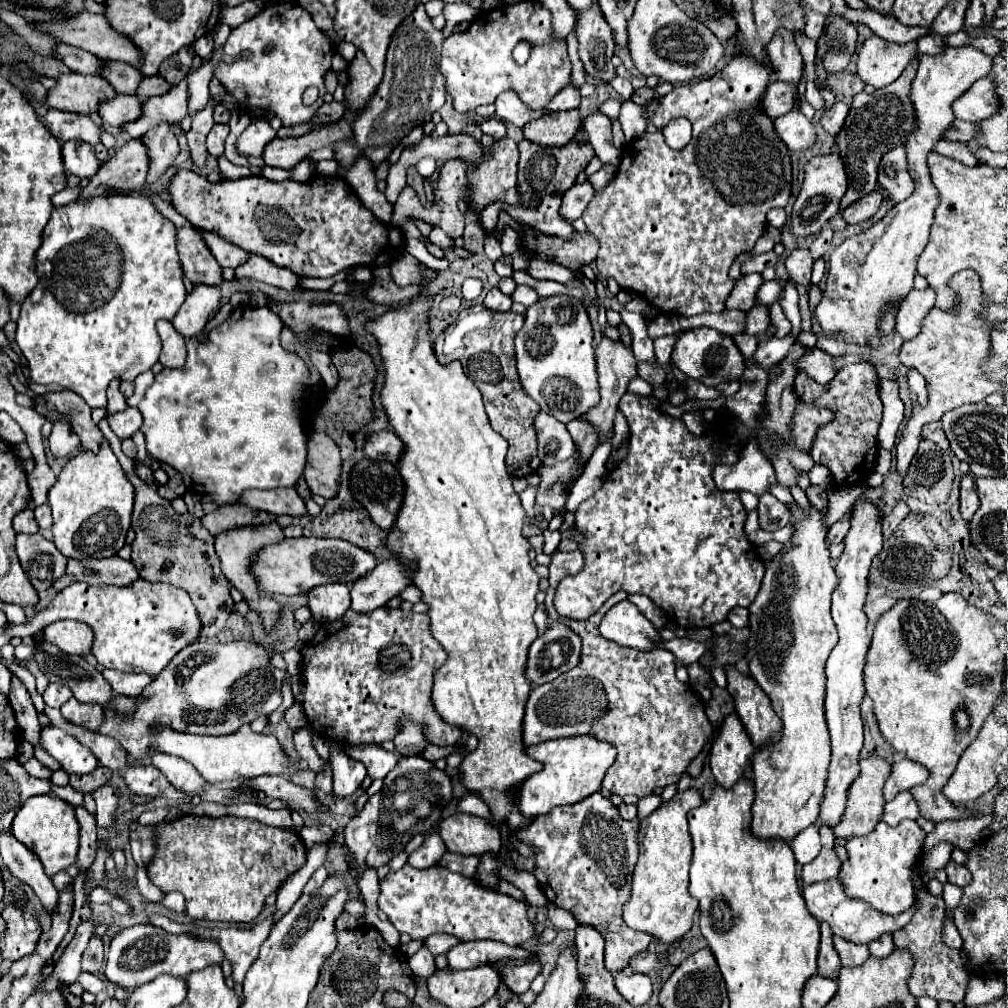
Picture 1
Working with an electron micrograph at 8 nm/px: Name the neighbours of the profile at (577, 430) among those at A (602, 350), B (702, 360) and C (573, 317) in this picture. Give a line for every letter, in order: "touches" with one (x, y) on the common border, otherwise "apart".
A: touches (594, 426)
B: apart
C: touches (573, 419)

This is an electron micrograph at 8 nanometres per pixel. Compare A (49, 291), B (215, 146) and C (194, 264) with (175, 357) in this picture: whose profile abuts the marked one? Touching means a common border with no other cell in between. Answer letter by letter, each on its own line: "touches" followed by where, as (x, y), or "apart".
A: touches (159, 334)
B: apart
C: apart

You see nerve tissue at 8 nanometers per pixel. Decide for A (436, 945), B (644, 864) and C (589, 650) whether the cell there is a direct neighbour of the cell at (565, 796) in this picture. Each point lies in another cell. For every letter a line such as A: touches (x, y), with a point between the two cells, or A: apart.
A: apart
B: apart
C: touches (587, 735)

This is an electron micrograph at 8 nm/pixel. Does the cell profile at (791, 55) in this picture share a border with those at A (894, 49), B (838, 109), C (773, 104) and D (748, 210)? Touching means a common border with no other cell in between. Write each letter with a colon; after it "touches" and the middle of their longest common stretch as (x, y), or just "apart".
A: apart
B: apart
C: touches (784, 82)
D: touches (772, 68)

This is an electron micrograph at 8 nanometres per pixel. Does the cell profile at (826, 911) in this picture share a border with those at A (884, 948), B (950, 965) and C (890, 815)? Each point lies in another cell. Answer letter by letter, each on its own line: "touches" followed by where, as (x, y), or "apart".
A: touches (879, 936)
B: touches (908, 921)
C: apart

